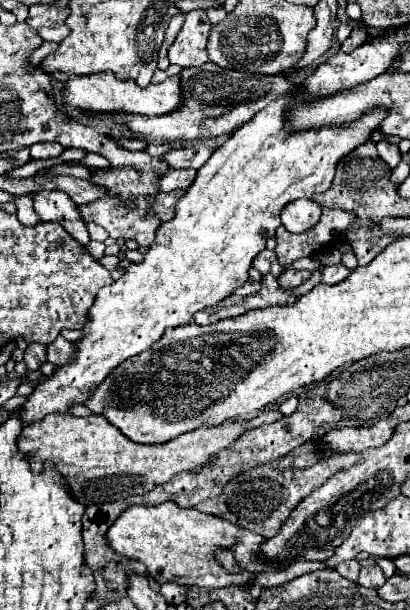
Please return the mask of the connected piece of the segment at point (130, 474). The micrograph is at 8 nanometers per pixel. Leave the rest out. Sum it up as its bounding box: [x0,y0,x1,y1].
[18,410,282,506]

